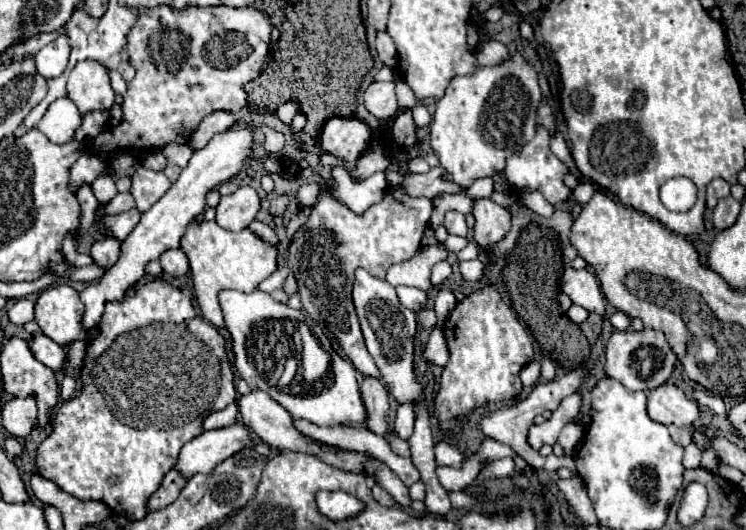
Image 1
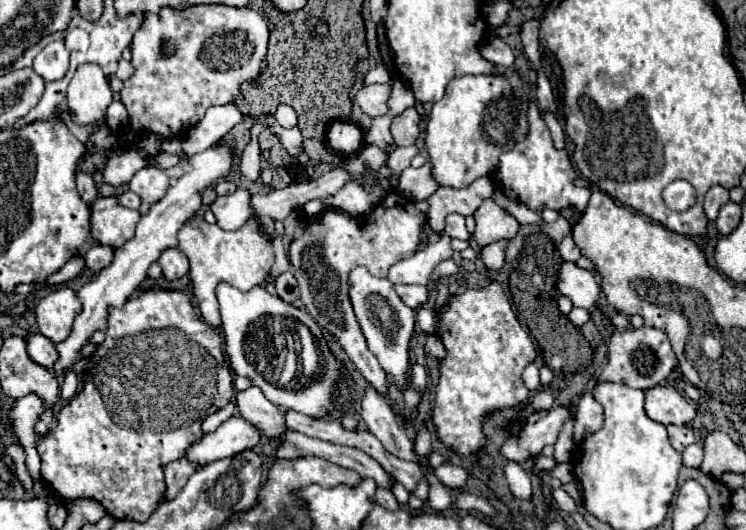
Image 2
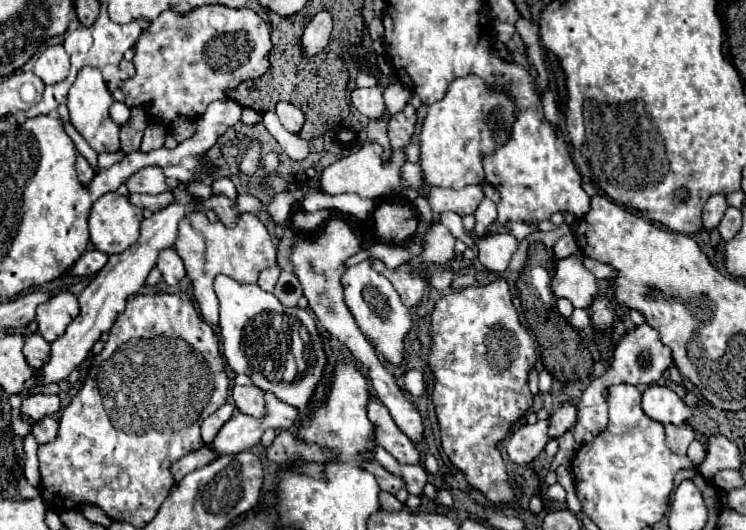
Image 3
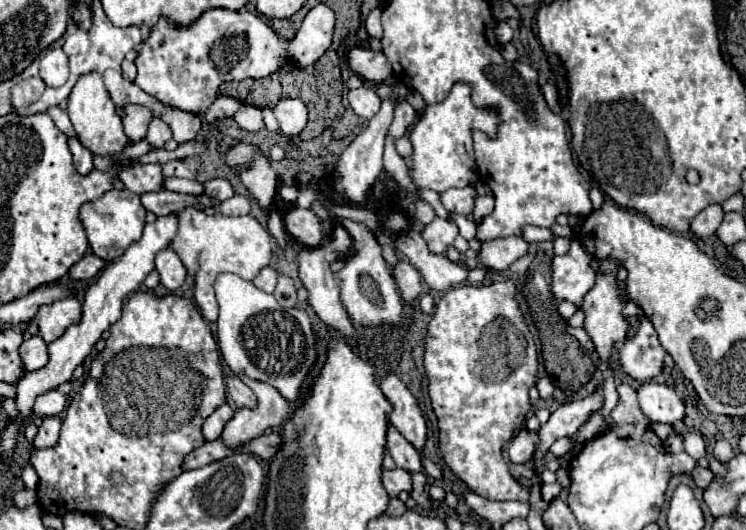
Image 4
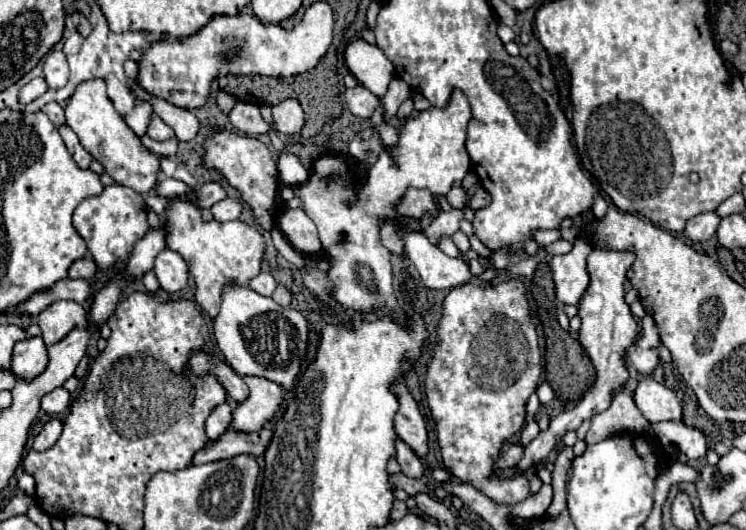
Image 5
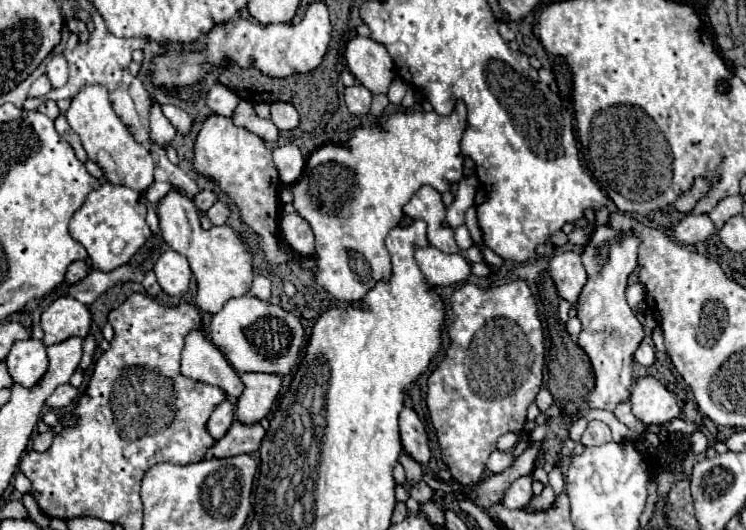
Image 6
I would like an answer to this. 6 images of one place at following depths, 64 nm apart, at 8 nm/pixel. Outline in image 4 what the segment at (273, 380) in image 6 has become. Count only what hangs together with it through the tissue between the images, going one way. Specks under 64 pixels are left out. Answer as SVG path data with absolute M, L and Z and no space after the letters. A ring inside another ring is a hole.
M242 376L242 382L258 394L258 408L236 410L234 418L222 430L222 442L228 448L240 448L246 442L262 436L266 428L282 426L292 416L292 406L278 394L278 390L250 380L248 376Z

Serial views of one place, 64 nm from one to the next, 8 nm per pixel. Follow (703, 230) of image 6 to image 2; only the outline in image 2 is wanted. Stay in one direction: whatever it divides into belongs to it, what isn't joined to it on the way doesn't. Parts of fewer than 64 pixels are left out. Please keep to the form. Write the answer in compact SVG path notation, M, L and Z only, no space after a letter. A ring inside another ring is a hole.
M712 186L706 196L704 196L704 212L710 220L714 220L714 216L718 216L718 208L722 204L726 204L728 200L728 190L724 186Z

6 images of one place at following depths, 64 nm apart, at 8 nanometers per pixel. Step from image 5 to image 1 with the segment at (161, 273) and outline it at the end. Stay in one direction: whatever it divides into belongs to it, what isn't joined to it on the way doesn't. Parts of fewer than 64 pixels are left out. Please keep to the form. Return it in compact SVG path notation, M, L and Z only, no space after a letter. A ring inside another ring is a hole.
M180 248L164 252L164 254L160 256L160 264L162 264L162 268L164 268L164 274L174 276L174 278L180 278L180 276L184 276L184 274L190 270L188 258L186 258L186 254L184 254Z

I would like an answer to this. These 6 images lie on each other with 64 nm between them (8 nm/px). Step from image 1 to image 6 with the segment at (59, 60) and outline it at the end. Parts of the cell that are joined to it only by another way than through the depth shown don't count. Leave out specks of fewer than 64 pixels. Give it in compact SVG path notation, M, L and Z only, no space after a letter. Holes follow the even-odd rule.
M54 54L46 64L46 76L52 88L62 88L68 80L68 64L62 54Z

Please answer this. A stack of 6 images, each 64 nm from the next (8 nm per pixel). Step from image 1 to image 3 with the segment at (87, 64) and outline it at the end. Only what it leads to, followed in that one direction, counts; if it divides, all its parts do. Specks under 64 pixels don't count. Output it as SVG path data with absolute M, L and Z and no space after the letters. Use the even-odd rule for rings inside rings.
M86 66L78 72L70 92L68 92L68 110L70 110L70 122L72 126L84 136L84 140L100 154L100 152L118 152L120 144L120 126L114 124L108 116L108 108L112 106L114 98L100 74L98 68Z

